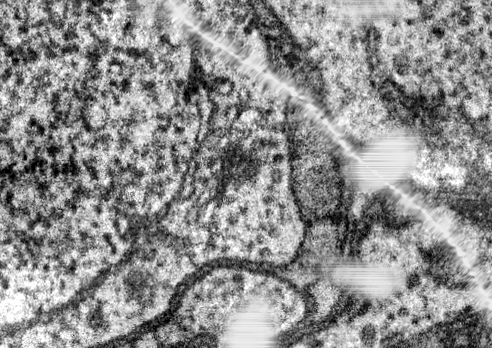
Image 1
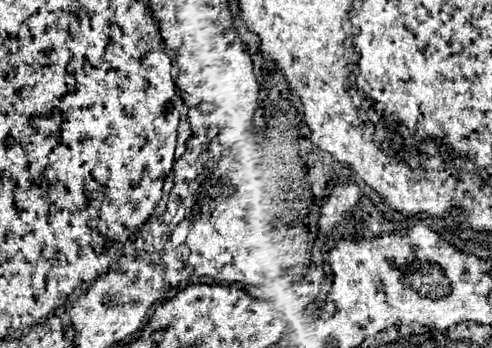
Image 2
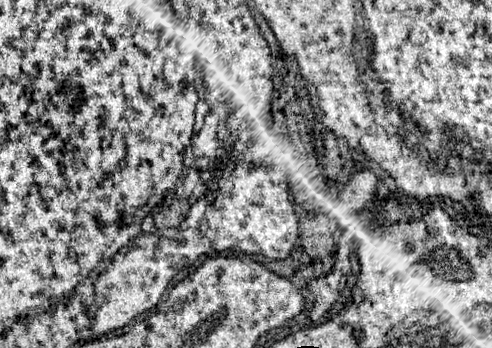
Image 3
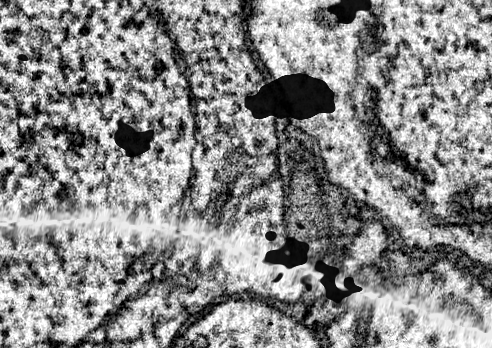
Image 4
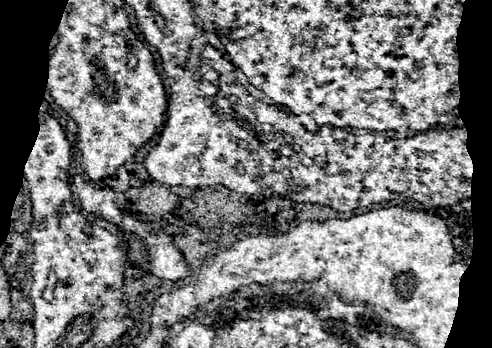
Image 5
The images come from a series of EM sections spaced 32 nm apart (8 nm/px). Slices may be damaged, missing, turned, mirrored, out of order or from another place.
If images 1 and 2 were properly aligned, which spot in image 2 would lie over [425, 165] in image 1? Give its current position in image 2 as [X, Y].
[404, 184]

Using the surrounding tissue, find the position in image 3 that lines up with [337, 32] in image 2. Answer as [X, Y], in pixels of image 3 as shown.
[352, 14]

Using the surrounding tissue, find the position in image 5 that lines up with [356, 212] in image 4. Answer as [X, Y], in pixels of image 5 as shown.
[206, 258]

